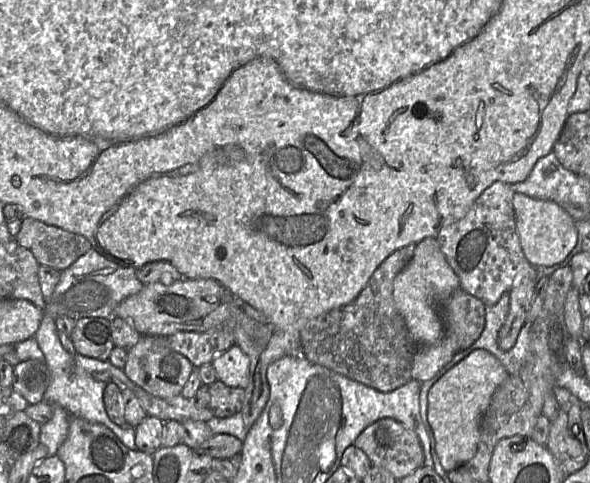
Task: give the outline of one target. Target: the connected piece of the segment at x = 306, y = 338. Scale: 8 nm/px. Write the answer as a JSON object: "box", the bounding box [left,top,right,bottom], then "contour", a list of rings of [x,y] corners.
{"box":[300,244,415,392],"contour":[[[409,244],[389,255],[354,301],[310,320],[300,331],[300,353],[313,364],[321,365],[380,392],[391,392],[411,381],[415,346],[394,302],[393,284],[397,275],[413,258],[414,248],[414,244]]]}

